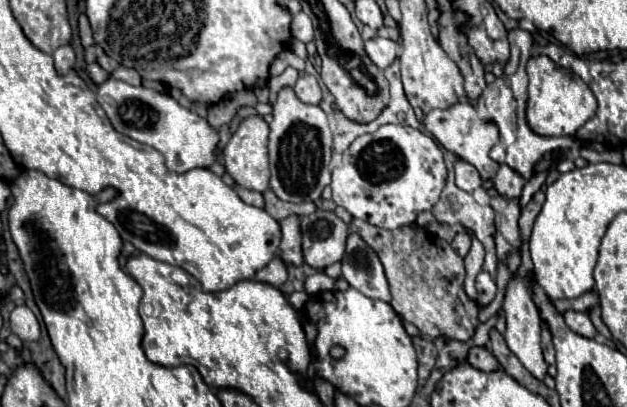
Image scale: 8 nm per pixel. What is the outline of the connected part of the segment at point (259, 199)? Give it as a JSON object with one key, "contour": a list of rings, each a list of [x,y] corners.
{"contour":[[[233,185],[233,189],[237,191],[237,195],[239,195],[245,203],[255,205],[255,207],[263,207],[263,195],[261,195],[261,193],[257,193],[257,191],[249,191],[249,189],[241,187],[241,185]]]}

